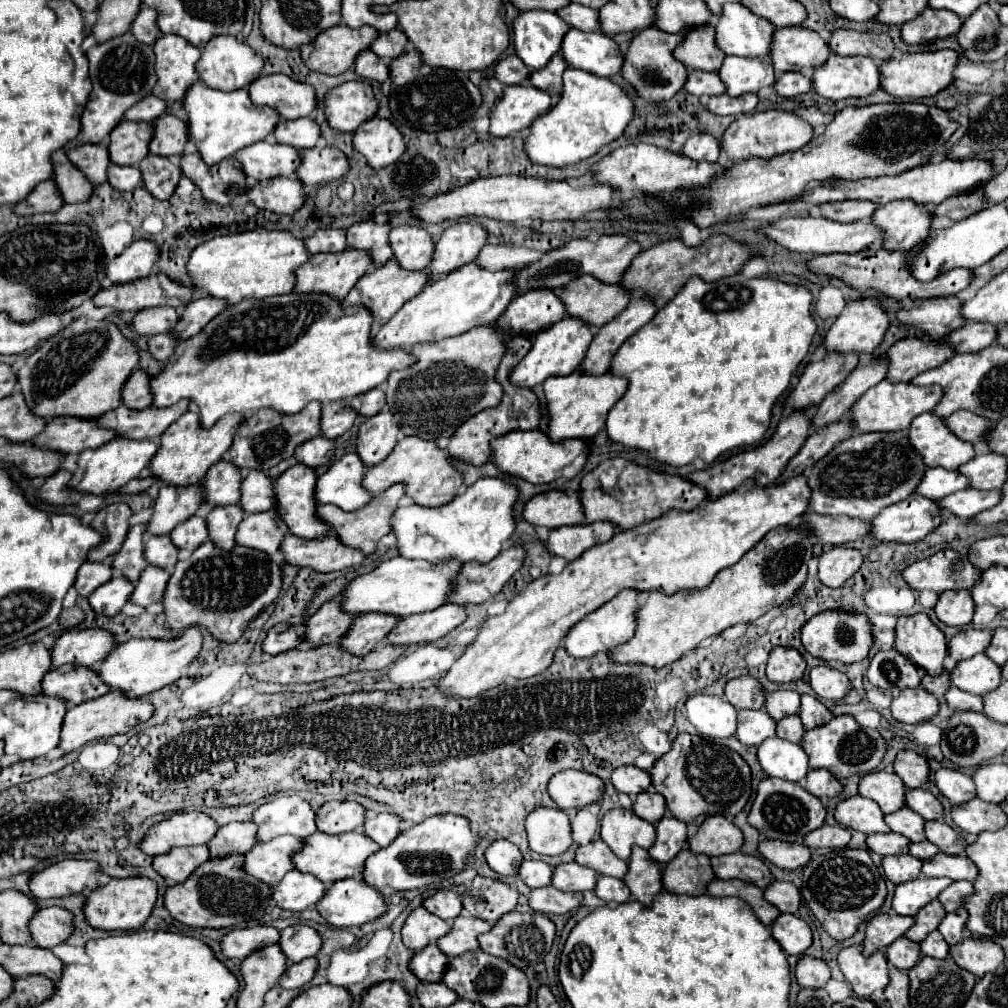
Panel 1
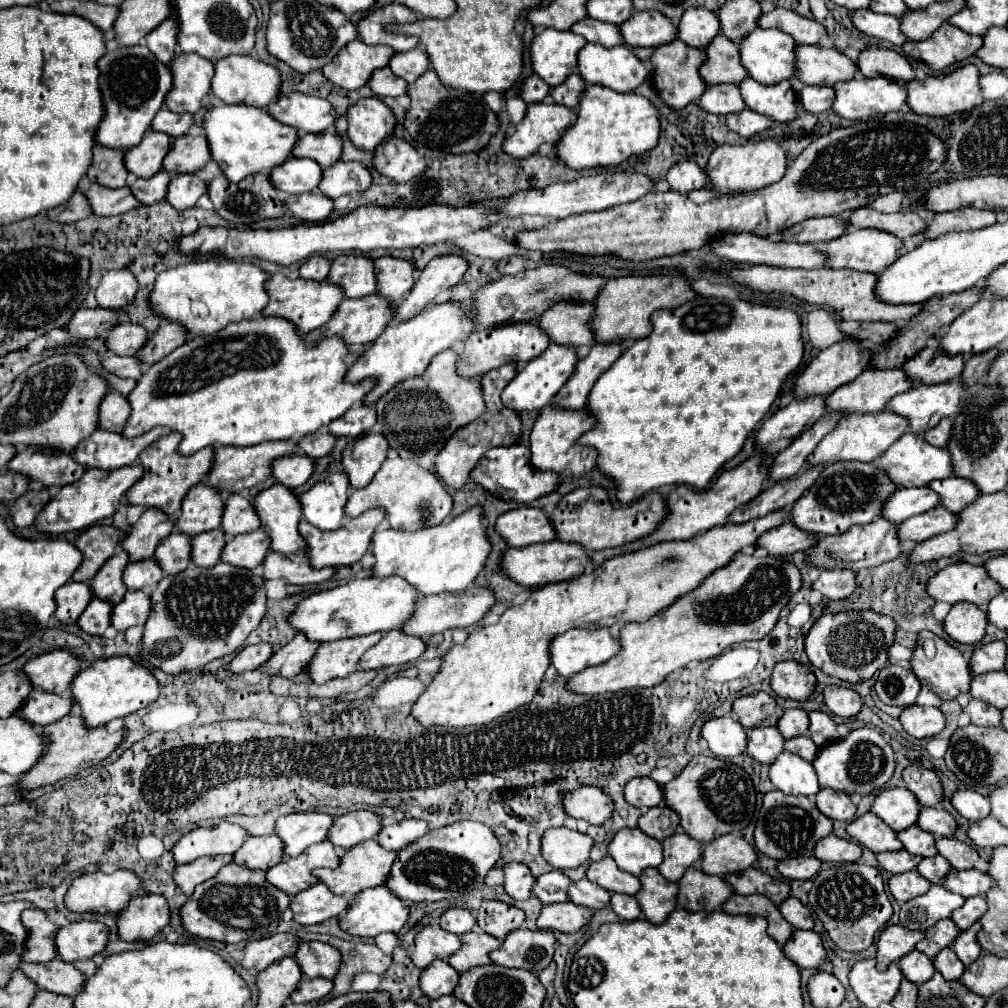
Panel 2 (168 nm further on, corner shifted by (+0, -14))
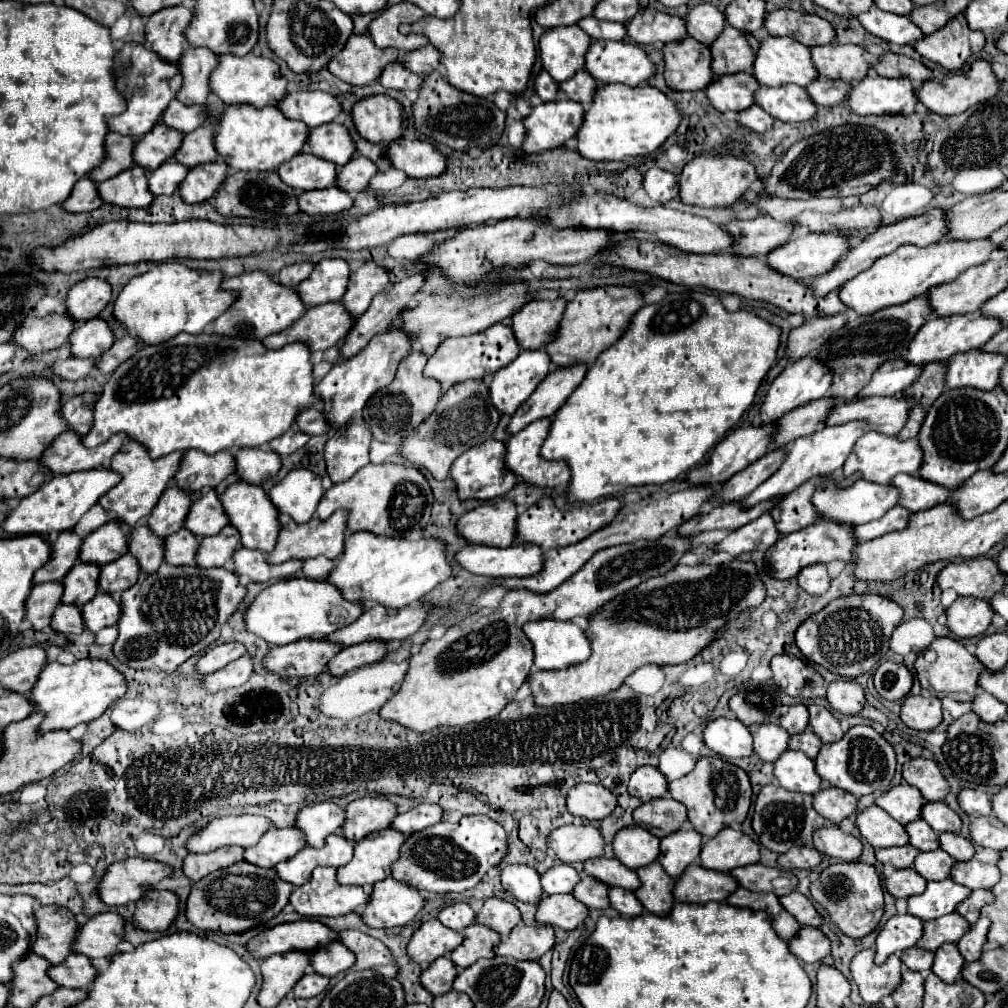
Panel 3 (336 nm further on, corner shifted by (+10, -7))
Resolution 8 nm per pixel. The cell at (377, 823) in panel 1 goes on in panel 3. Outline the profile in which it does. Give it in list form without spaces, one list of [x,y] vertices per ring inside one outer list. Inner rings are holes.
[[[417,805],[401,815],[397,815],[391,823],[391,829],[401,829],[401,833],[411,835],[425,827],[431,827],[441,821],[443,809],[439,805]]]

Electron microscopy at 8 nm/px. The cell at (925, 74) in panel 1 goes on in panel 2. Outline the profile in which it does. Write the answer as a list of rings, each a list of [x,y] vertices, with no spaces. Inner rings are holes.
[[[969,64],[957,68],[947,76],[929,76],[925,80],[913,80],[913,84],[907,86],[907,104],[915,114],[939,116],[939,118],[973,110],[979,104],[983,104],[981,86],[979,86],[979,68]]]

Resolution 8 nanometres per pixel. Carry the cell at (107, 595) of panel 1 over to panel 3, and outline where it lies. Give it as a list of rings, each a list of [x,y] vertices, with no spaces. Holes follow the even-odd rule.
[[[59,605],[55,609],[51,627],[61,633],[83,633],[85,621],[81,617],[81,611],[77,605]]]

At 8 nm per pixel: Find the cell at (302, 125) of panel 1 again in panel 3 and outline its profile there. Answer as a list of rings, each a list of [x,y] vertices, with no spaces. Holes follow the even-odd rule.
[[[325,123],[309,131],[309,149],[315,157],[345,165],[353,153],[353,141],[341,123]]]

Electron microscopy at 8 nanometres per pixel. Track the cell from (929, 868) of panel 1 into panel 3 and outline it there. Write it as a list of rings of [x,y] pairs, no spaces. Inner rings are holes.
[[[969,859],[963,863],[955,863],[949,879],[969,889],[991,889],[999,881],[999,869],[995,865],[979,863],[977,859]]]

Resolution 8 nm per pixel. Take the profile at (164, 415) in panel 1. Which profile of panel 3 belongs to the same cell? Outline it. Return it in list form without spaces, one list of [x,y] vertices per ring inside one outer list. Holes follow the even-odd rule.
[[[61,433],[51,447],[45,449],[41,461],[51,471],[57,473],[71,473],[71,471],[83,471],[83,469],[95,469],[109,465],[111,457],[123,447],[123,441],[127,439],[127,433],[113,435],[107,443],[99,447],[85,447],[83,437],[77,437],[77,433]]]

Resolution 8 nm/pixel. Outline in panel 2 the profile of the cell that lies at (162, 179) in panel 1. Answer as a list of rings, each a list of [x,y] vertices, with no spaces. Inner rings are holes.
[[[177,174],[171,180],[167,202],[175,204],[177,210],[187,210],[195,208],[203,194],[207,194],[207,182],[203,182],[197,174]]]

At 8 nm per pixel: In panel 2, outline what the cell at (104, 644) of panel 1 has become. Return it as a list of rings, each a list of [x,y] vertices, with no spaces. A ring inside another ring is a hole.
[[[51,650],[29,660],[23,666],[23,672],[29,676],[29,682],[35,688],[43,688],[57,696],[69,696],[77,662],[81,660],[69,650]]]

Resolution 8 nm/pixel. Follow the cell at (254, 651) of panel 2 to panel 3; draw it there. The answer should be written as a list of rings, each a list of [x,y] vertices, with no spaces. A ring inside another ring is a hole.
[[[221,643],[205,651],[205,655],[197,663],[197,671],[203,675],[209,675],[217,669],[223,669],[231,661],[243,657],[245,653],[247,653],[247,647],[243,643]]]

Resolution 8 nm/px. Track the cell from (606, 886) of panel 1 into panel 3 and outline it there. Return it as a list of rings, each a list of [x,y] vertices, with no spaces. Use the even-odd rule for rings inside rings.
[[[609,887],[609,901],[615,911],[623,917],[637,917],[643,913],[643,905],[635,897],[633,891],[625,891],[621,887]]]

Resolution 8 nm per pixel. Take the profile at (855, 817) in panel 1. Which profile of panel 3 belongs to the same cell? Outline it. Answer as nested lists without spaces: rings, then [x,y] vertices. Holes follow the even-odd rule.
[[[877,805],[857,813],[857,827],[869,845],[879,847],[895,847],[907,843],[907,833],[903,825],[899,825],[889,813],[881,811]]]

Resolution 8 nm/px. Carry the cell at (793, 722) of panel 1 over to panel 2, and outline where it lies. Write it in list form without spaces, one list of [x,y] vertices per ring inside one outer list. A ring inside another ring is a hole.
[[[795,736],[791,740],[785,742],[785,750],[793,752],[797,756],[801,756],[807,762],[813,762],[813,758],[817,756],[819,748],[815,746],[815,742],[811,740],[811,736]]]

